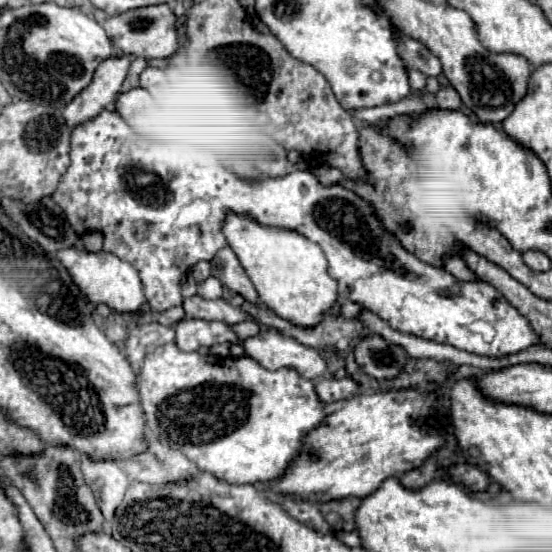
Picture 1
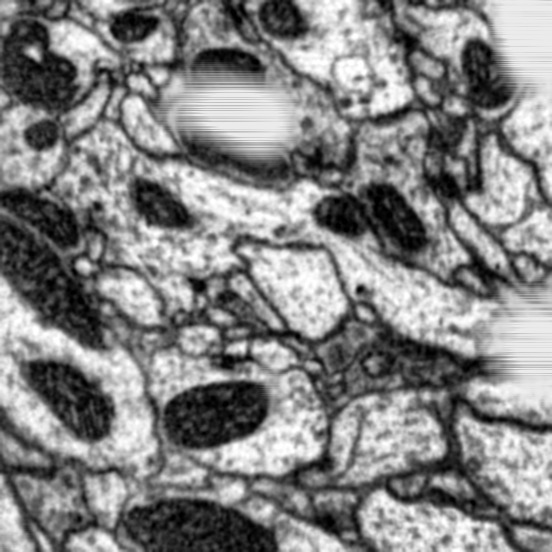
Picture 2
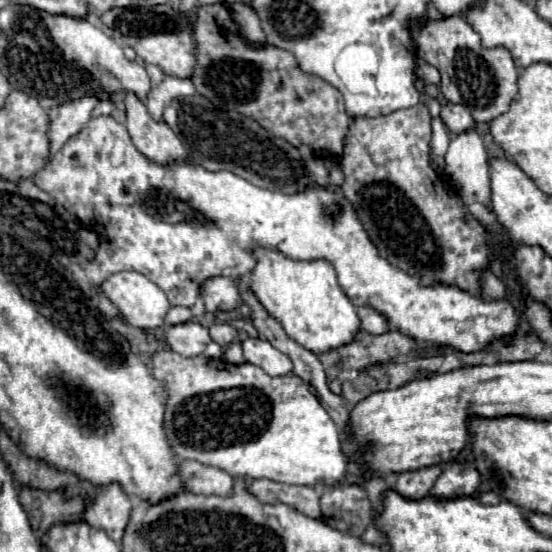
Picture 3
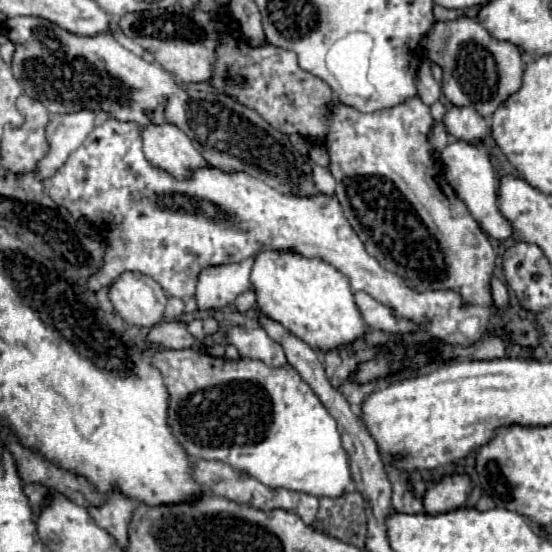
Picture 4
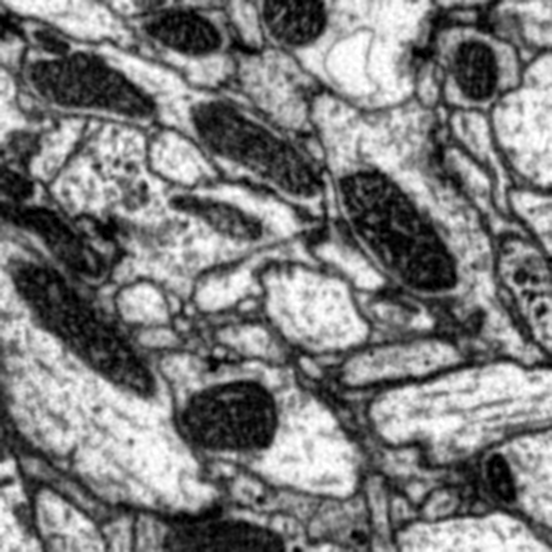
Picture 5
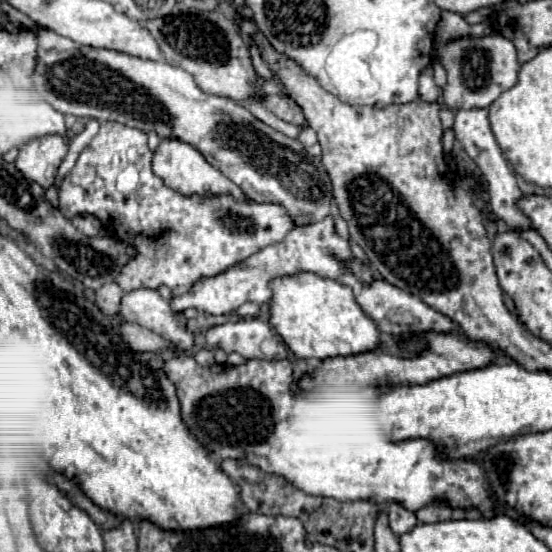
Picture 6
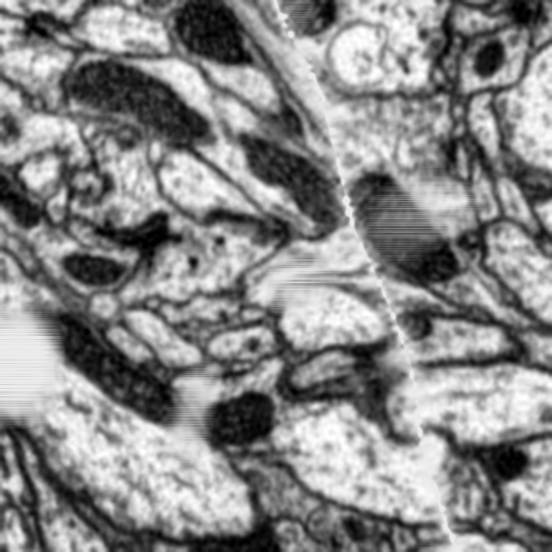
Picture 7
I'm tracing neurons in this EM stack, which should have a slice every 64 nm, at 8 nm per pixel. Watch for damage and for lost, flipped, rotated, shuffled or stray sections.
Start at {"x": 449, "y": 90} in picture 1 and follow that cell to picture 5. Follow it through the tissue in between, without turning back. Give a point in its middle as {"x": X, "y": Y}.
{"x": 472, "y": 128}

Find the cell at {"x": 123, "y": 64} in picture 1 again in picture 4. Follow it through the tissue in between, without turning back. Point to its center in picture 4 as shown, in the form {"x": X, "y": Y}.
{"x": 66, "y": 132}

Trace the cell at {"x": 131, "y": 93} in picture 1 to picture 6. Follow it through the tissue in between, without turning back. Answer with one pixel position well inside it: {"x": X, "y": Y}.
{"x": 182, "y": 167}

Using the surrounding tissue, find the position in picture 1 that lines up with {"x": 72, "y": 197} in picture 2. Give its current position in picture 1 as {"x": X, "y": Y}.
{"x": 69, "y": 198}

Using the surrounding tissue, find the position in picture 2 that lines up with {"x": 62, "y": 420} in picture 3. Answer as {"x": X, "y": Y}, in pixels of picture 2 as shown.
{"x": 59, "y": 417}

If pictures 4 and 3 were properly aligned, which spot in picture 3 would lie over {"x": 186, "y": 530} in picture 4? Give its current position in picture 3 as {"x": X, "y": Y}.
{"x": 186, "y": 534}

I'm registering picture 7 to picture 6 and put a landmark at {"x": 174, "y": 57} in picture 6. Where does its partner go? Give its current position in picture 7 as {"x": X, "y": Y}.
{"x": 180, "y": 48}

